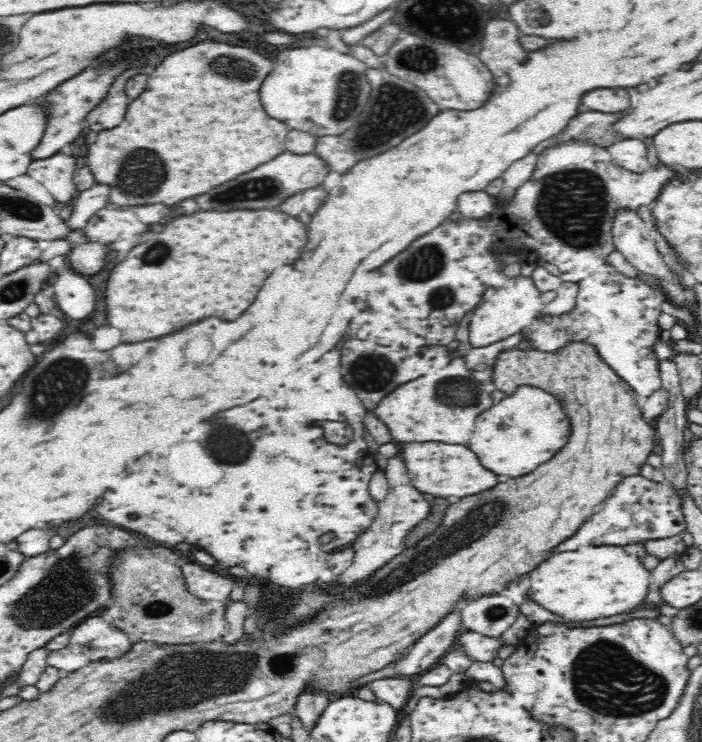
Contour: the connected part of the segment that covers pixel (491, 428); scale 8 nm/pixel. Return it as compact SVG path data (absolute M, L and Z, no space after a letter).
M521 384L476 418L470 448L492 472L522 476L548 462L568 444L572 432L570 420L573 418L568 418L564 401L558 395L536 385Z

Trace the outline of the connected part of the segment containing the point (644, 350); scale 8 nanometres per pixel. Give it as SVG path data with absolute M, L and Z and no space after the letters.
M606 266L606 274L602 272L594 273L594 276L580 280L579 290L576 298L576 308L574 312L560 314L556 318L536 318L534 324L530 324L524 330L524 338L530 347L542 349L546 352L554 352L563 347L568 341L586 341L593 344L602 359L626 381L636 394L643 399L652 396L661 387L661 378L658 370L658 358L653 349L658 341L661 328L658 326L658 318L662 314L660 304L668 301L666 294L655 288L646 287L637 277L629 278L617 271L613 266Z

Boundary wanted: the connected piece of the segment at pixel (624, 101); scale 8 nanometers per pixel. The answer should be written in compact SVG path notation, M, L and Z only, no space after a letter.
M604 88L604 90L594 90L582 98L580 112L606 112L606 114L616 114L630 108L630 94L622 88Z

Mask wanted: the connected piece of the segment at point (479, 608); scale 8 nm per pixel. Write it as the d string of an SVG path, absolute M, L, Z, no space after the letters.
M486 596L486 600L474 600L474 604L466 604L466 608L462 608L462 628L488 637L502 636L518 618L520 608L510 596Z

